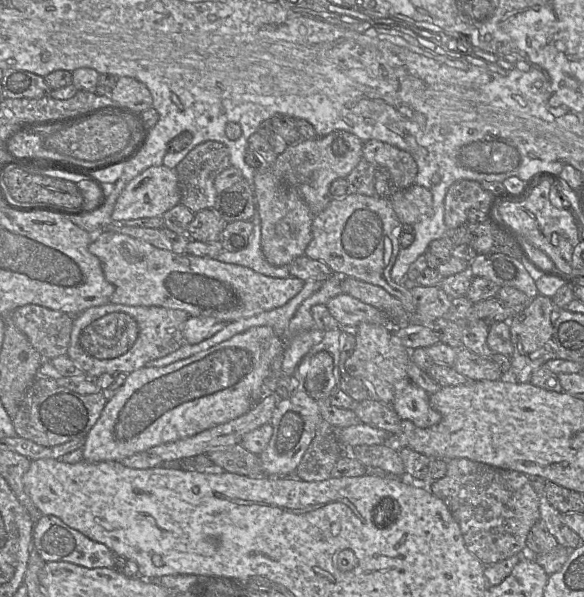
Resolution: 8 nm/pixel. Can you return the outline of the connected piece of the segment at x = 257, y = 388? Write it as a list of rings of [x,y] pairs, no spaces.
[[[256,326],[207,350],[164,367],[142,367],[126,376],[124,384],[107,400],[97,422],[82,447],[87,463],[117,461],[169,442],[197,435],[217,425],[228,423],[256,405],[265,395],[265,379],[272,363],[286,347],[283,338],[268,326]]]

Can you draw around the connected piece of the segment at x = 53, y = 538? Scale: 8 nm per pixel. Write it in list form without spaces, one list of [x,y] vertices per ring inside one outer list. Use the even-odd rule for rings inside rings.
[[[40,515],[33,528],[33,547],[47,562],[70,562],[88,569],[111,568],[113,552],[103,543],[91,540],[53,515]]]

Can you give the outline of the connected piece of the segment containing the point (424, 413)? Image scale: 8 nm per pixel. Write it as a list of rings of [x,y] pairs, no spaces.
[[[407,377],[395,384],[394,399],[391,407],[402,420],[408,420],[419,428],[429,428],[441,421],[441,414],[429,403],[429,394],[410,381]]]

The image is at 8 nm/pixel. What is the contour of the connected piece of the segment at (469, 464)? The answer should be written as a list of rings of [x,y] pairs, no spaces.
[[[467,458],[447,460],[446,475],[431,482],[428,489],[441,499],[458,522],[469,552],[485,566],[500,562],[514,555],[527,556],[526,540],[531,527],[540,519],[540,501],[529,477],[515,470],[505,470]]]

